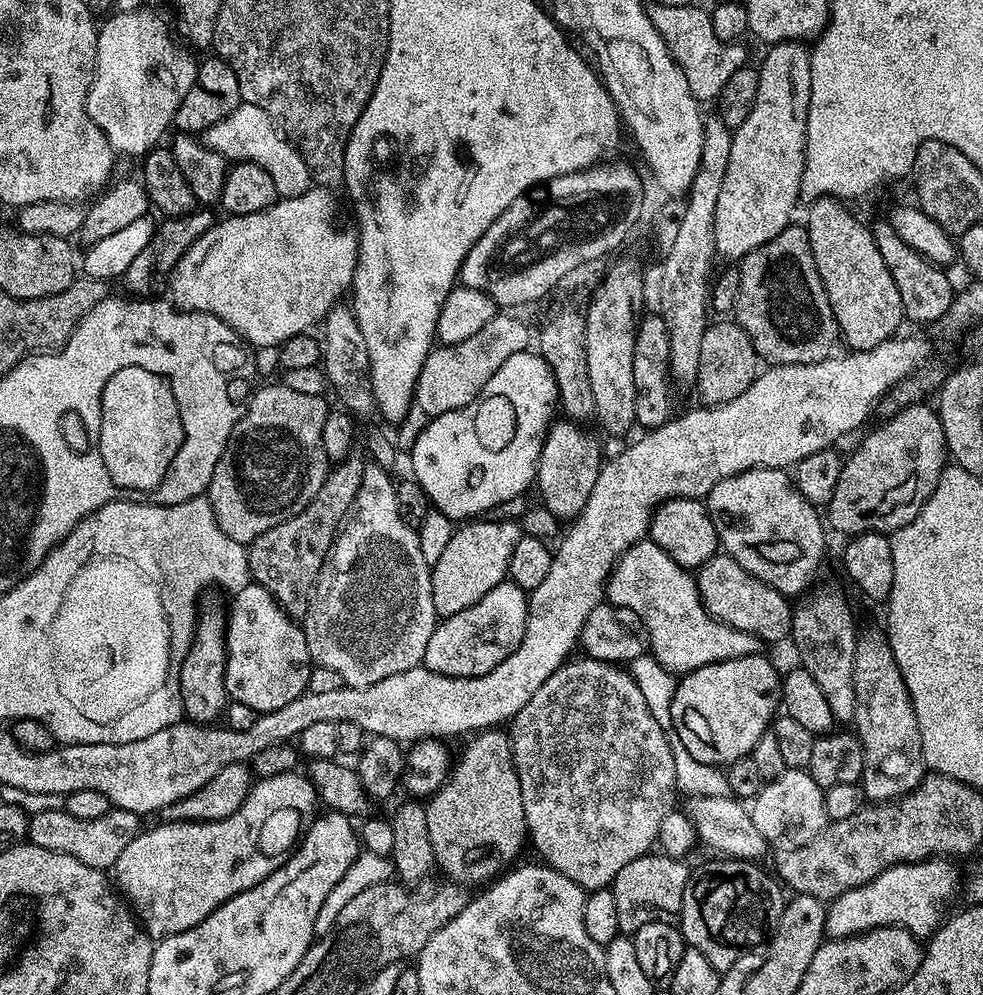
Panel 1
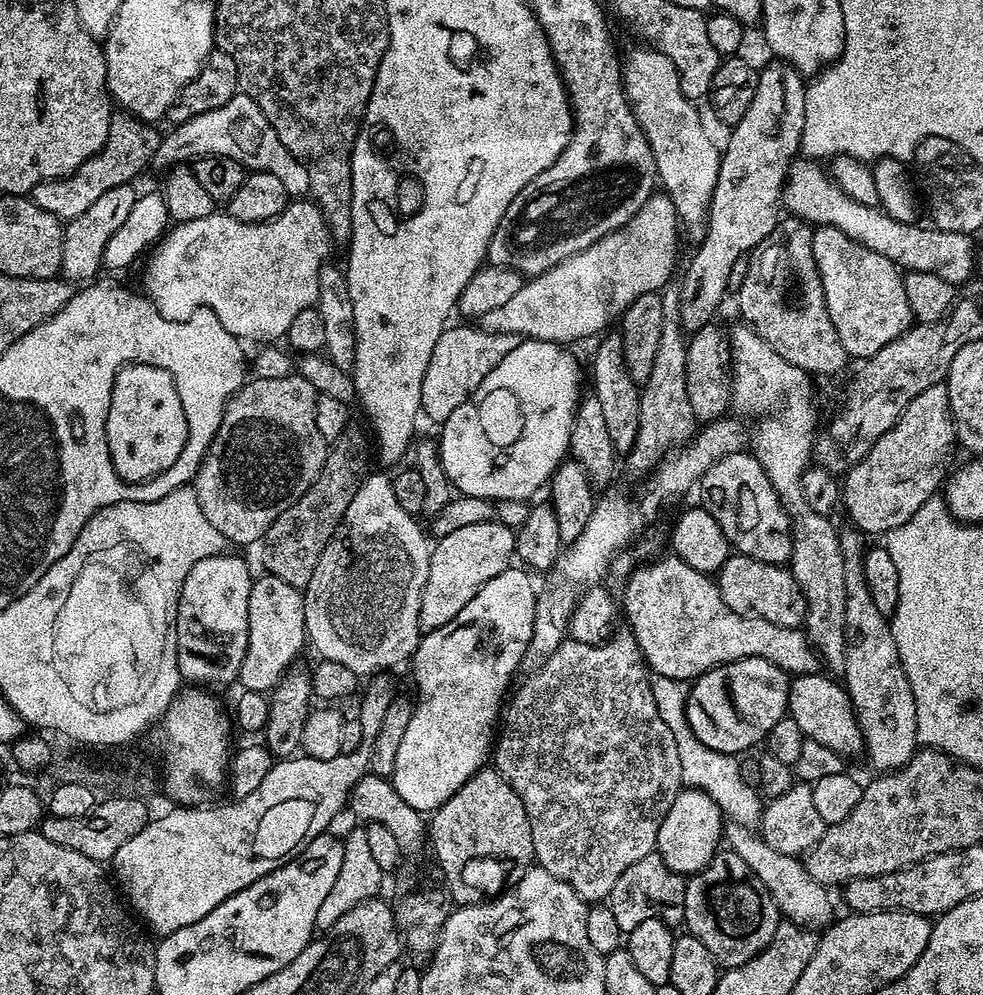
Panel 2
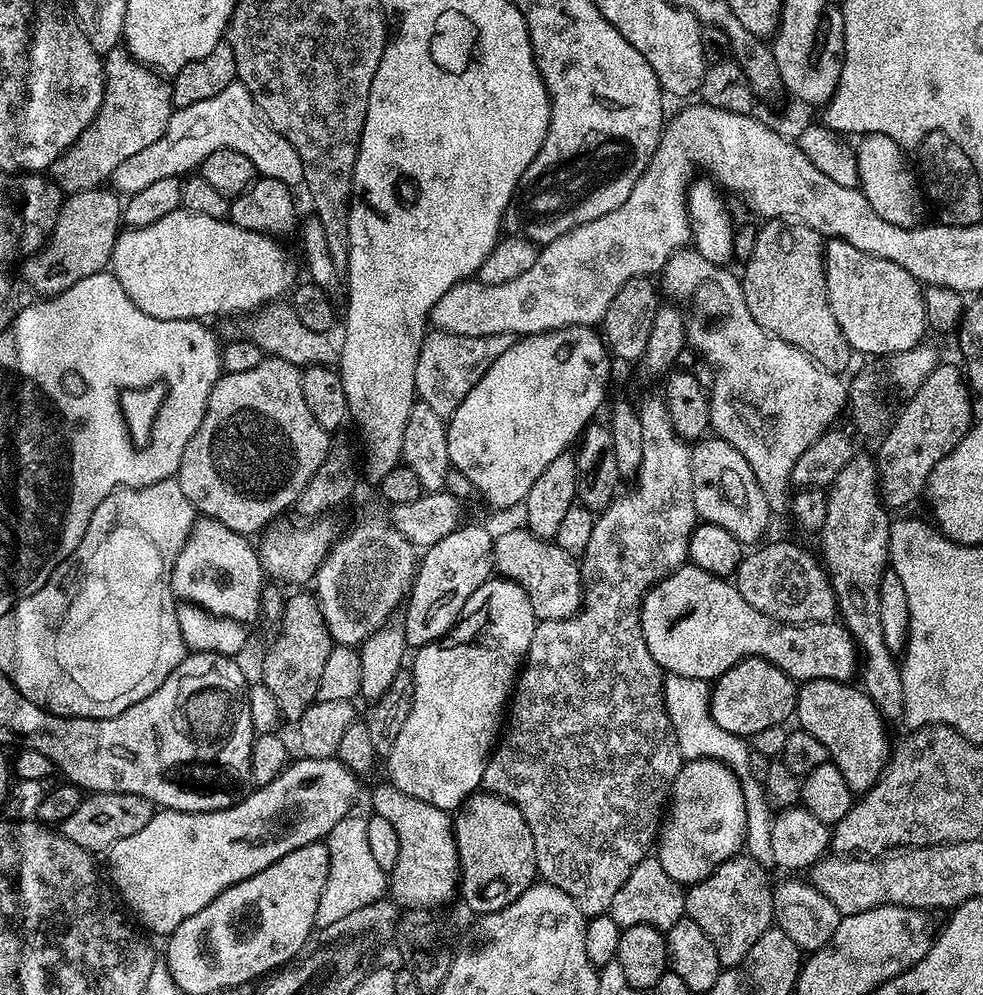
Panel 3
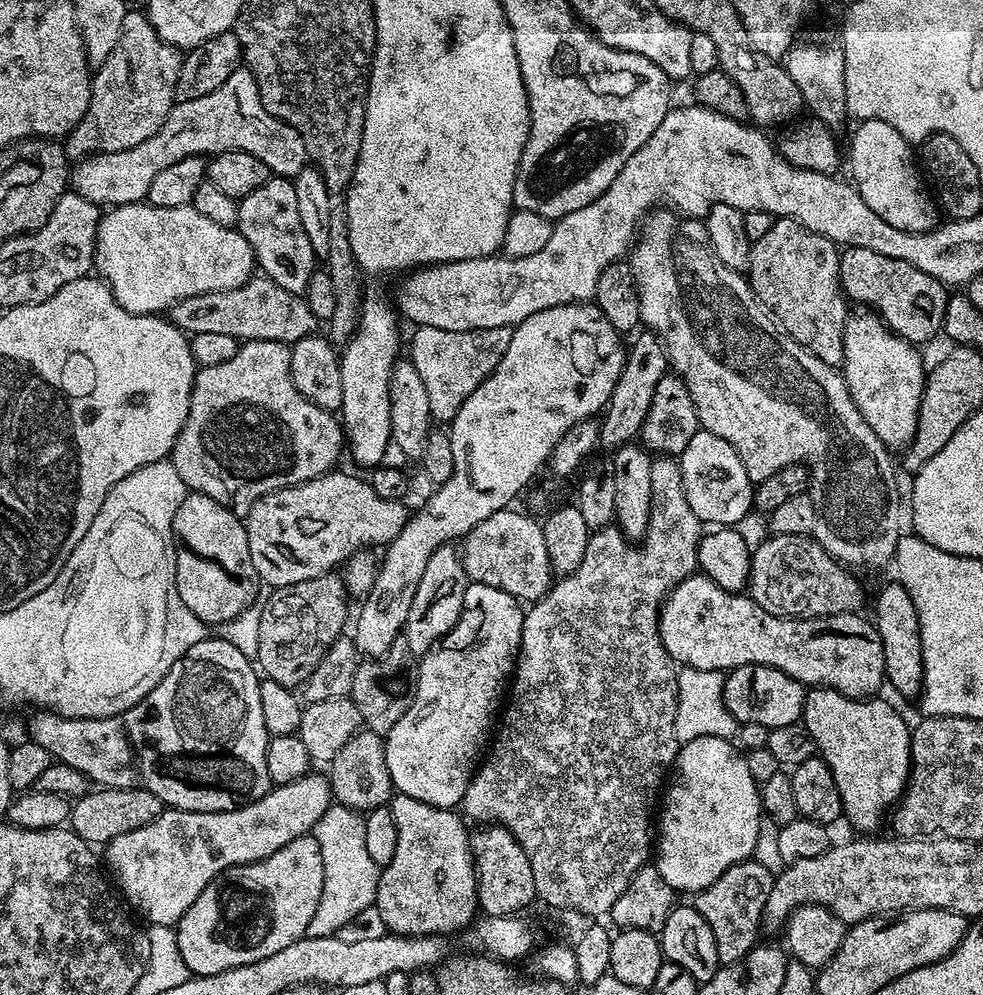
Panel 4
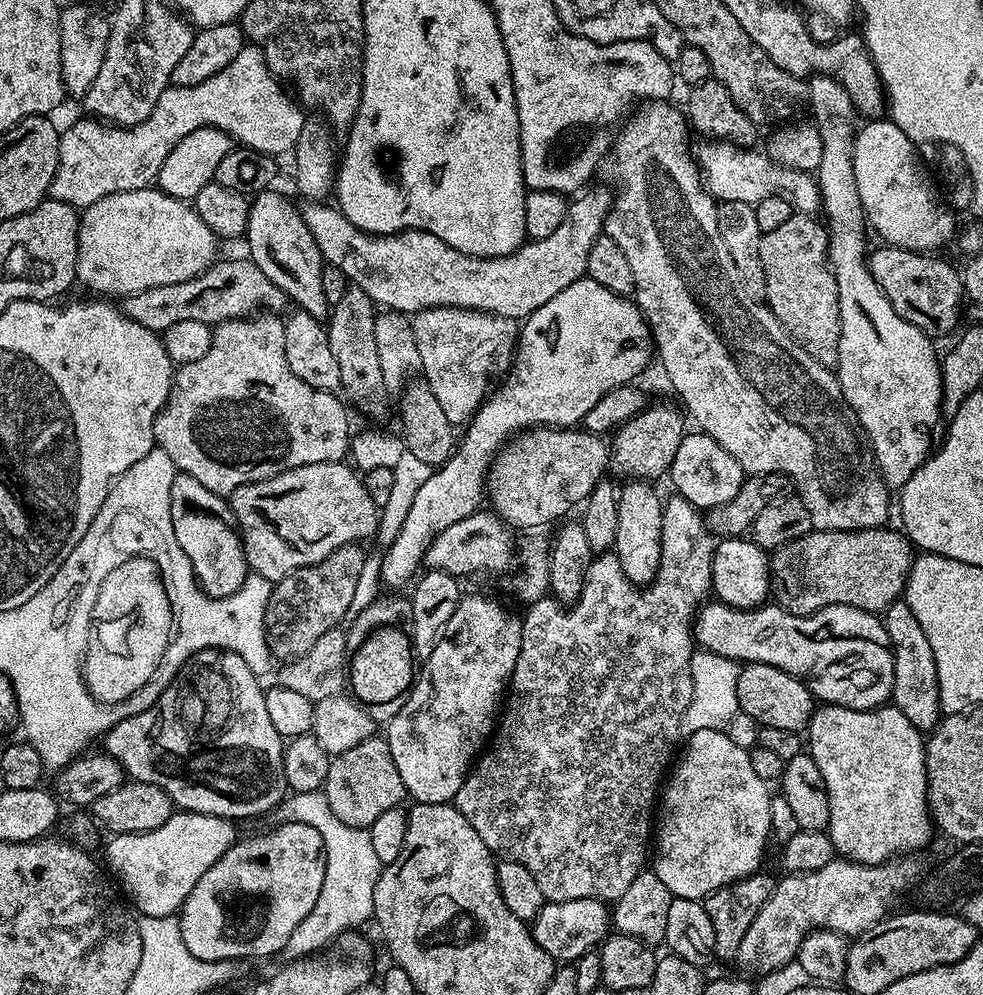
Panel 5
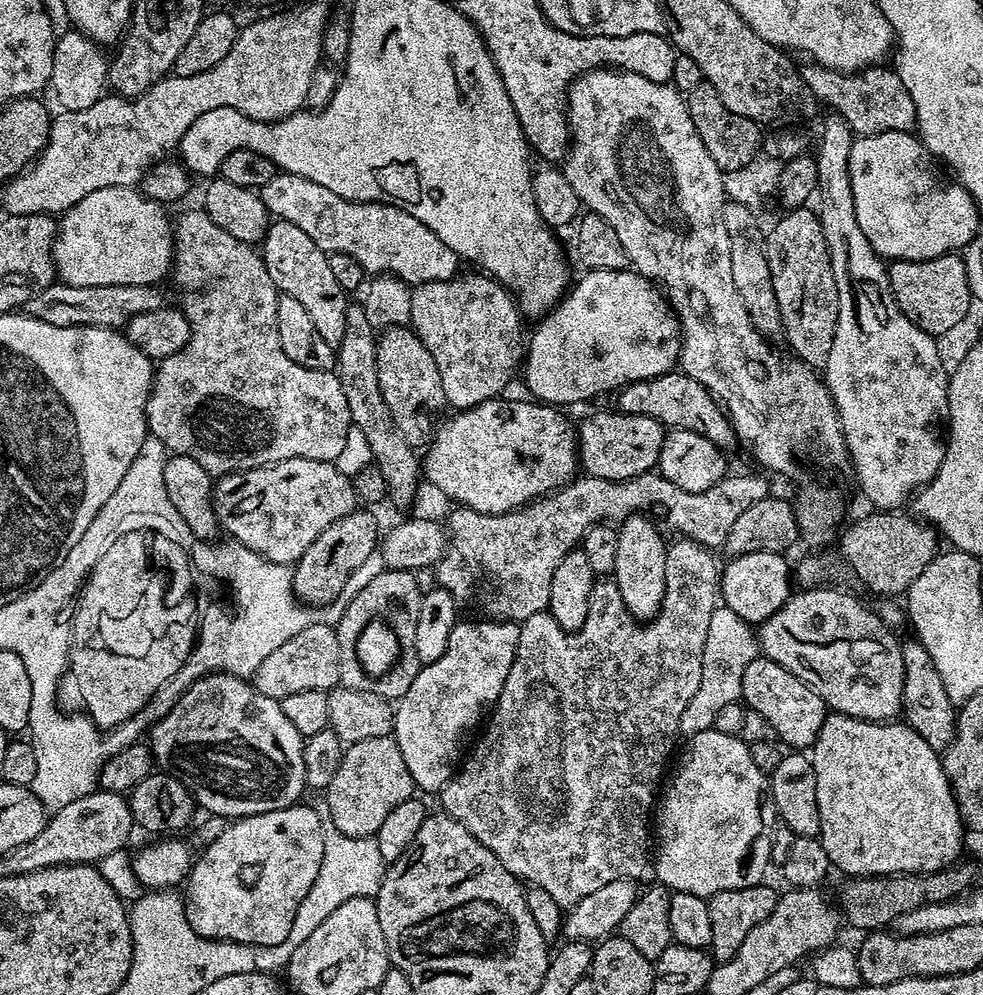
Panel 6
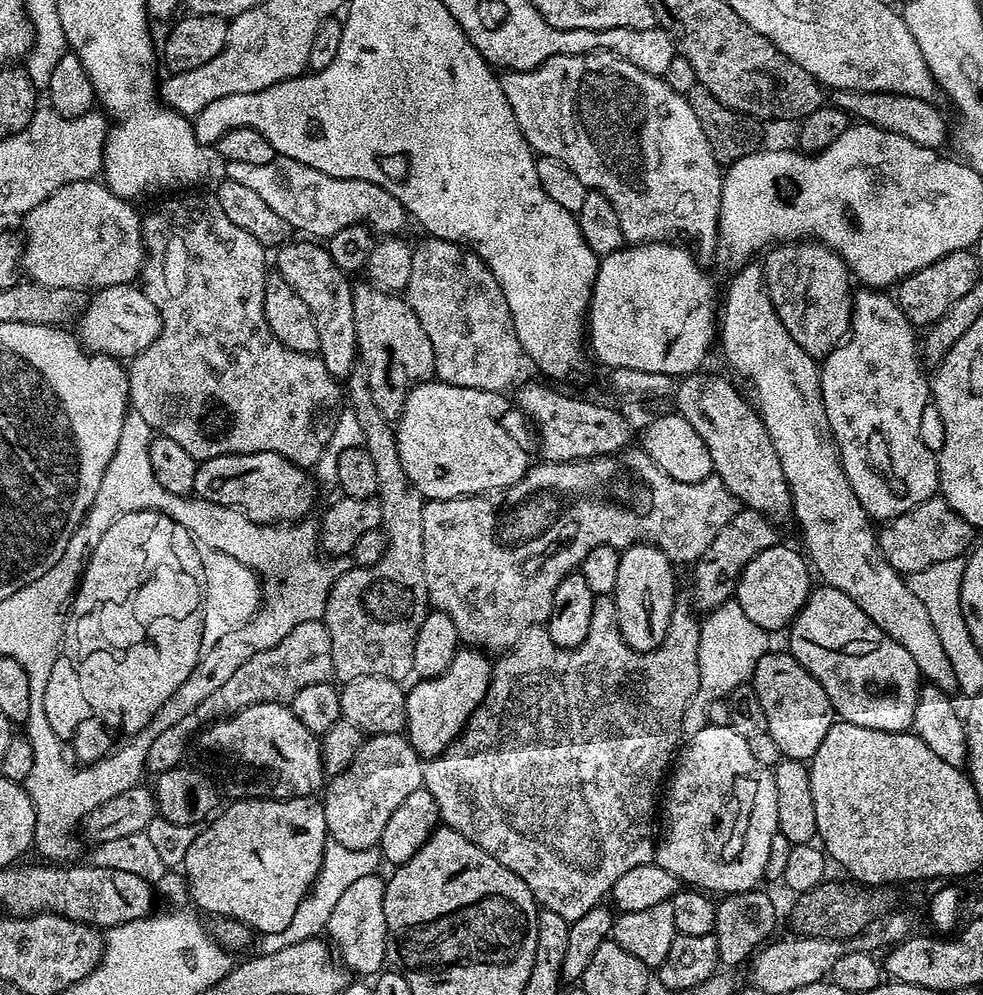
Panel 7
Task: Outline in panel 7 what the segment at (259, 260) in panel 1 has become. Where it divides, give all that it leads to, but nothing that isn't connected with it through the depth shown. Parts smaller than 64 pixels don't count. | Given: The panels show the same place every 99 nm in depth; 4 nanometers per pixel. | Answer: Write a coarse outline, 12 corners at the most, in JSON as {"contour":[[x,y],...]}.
{"contour":[[95,179],[25,212],[22,268],[99,290],[144,266],[142,216]]}

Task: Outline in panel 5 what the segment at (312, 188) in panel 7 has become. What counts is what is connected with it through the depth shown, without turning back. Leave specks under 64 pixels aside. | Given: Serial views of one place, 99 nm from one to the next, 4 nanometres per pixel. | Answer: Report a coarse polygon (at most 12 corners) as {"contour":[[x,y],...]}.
{"contour":[[611,191],[505,256],[305,203],[314,242],[381,309],[520,322],[585,279]]}

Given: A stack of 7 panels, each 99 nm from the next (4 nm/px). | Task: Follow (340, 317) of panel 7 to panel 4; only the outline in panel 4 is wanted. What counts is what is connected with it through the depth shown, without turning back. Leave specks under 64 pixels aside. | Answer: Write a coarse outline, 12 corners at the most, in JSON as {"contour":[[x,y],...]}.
{"contour":[[292,180],[236,206],[259,271],[303,294],[318,268]]}

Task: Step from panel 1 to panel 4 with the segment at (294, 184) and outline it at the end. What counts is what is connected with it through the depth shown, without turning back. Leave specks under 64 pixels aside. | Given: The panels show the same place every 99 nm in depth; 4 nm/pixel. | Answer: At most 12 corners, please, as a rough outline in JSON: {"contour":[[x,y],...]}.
{"contour":[[243,66],[173,103],[158,134],[71,169],[101,206],[139,204],[166,166],[230,150],[273,176],[309,163]]}

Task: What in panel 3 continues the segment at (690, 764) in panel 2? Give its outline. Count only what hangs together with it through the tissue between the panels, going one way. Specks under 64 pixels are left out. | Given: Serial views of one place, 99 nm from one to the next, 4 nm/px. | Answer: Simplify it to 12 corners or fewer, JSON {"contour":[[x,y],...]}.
{"contour":[[664,678],[685,761],[716,760],[740,779],[744,848],[774,865],[774,809],[748,769],[750,744],[710,714],[709,681]]}

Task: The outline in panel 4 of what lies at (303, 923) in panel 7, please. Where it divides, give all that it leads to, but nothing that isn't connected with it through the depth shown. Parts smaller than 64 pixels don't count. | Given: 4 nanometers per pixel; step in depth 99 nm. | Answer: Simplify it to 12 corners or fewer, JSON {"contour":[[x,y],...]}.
{"contour":[[333,802],[314,835],[322,898],[307,935],[343,933],[376,902],[366,822]]}

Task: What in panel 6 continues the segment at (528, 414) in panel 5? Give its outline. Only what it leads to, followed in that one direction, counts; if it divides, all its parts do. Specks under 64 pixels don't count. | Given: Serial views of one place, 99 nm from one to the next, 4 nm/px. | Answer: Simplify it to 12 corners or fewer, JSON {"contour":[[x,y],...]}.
{"contour":[[594,268],[526,340],[565,406],[673,371],[680,322],[635,270]]}

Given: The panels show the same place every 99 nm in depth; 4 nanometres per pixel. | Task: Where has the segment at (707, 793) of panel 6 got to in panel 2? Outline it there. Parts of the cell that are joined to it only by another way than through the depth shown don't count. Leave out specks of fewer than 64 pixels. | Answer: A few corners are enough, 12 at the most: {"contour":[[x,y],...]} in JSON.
{"contour":[[685,787],[662,818],[656,851],[700,872],[721,847],[720,807]]}

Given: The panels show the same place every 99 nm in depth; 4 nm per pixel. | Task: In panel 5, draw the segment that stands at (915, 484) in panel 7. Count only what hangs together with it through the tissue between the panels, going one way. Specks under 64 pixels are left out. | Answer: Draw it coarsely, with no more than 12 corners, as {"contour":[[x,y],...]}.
{"contour":[[807,81],[838,286],[836,380],[899,490],[933,451],[941,357],[868,269],[858,113]]}

